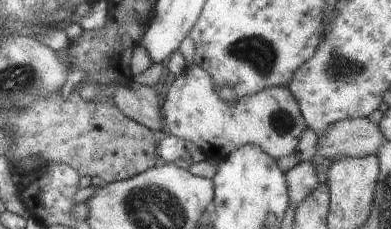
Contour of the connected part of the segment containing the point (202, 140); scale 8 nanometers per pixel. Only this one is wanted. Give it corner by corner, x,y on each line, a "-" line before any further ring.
188,64
182,74
175,78
168,87
168,93
164,97
164,105
161,108
165,132
178,137
178,139
191,141
200,147
202,152
205,152
206,159
209,161
218,163
228,157
232,151
238,150
238,147
244,147
244,145
256,145
262,151
266,151
274,160
295,154
302,131
307,126
296,99
286,86
262,89
254,95
240,99
236,105
232,105
232,103
220,99
218,91
214,87
212,75
198,65

